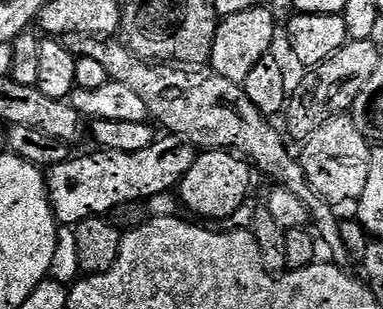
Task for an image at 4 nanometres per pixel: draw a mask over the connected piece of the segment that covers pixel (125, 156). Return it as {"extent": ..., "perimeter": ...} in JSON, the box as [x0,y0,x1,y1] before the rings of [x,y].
{"extent":[45,118,196,228],"perimeter":[[[96,118],[92,126],[95,144],[110,150],[107,154],[86,154],[83,158],[71,156],[67,162],[45,171],[54,219],[66,228],[73,228],[89,218],[109,215],[109,210],[117,206],[126,206],[141,198],[154,198],[173,186],[175,189],[188,168],[192,168],[196,157],[195,146],[184,138],[162,136],[166,138],[154,142],[155,127],[149,121]]]}

